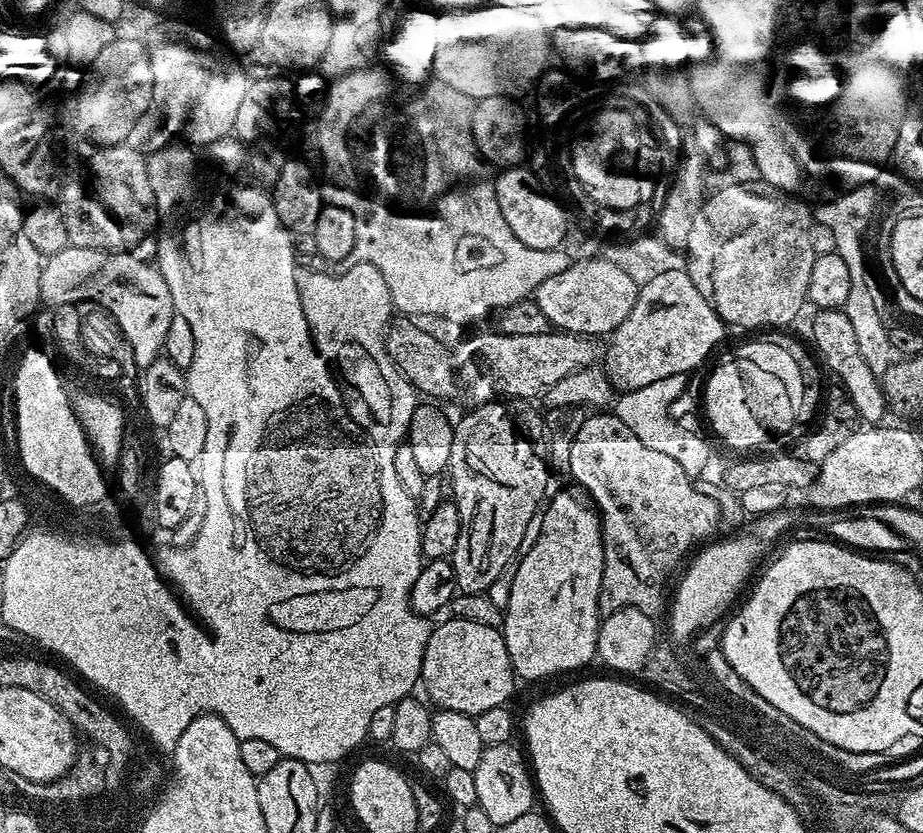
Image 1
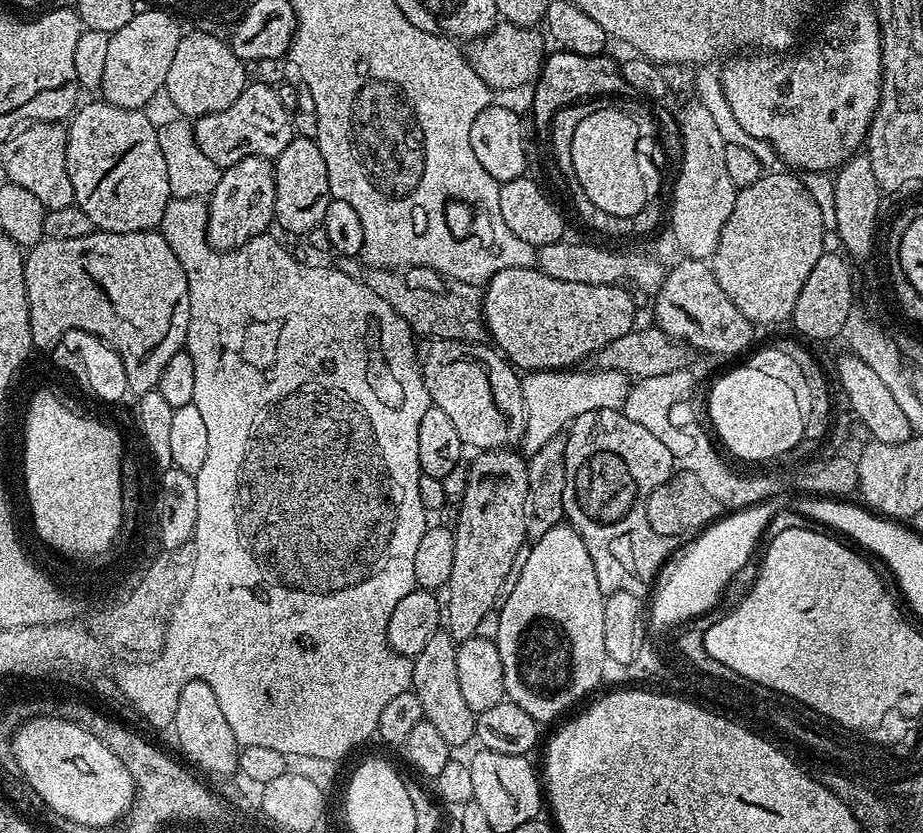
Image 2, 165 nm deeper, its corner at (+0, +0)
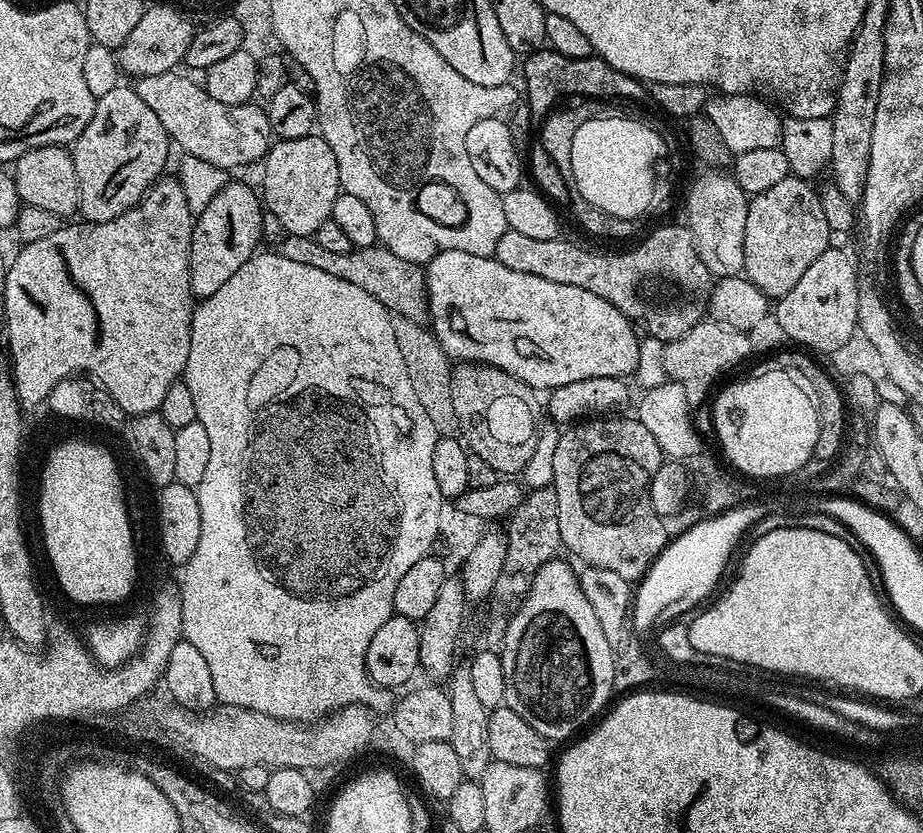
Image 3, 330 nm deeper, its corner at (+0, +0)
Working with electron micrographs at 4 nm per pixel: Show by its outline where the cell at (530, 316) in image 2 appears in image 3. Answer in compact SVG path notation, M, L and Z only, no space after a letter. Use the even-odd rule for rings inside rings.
M446 250L439 252L426 265L425 282L428 284L428 315L430 329L442 350L452 362L467 362L470 364L489 364L522 382L526 382L534 390L551 390L558 386L570 386L570 382L582 382L582 378L628 378L635 373L640 357L641 337L636 336L637 329L631 320L618 310L618 306L610 306L606 298L598 298L598 294L590 294L590 290L582 290L582 286L562 286L562 282L550 282L546 278L538 278L535 274L521 274L519 270L510 270L502 266L490 256L466 254L466 250Z

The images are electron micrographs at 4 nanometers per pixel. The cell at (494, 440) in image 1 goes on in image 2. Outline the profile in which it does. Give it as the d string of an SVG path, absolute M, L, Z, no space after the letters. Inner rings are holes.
M512 448L480 450L473 455L476 457L468 464L466 494L458 508L460 521L454 524L456 534L454 570L450 570L450 578L446 585L446 593L448 592L448 600L446 596L446 630L457 642L469 640L475 636L481 618L490 614L497 607L498 601L517 567L518 557L526 544L526 514L529 505L528 461L519 451L517 452Z

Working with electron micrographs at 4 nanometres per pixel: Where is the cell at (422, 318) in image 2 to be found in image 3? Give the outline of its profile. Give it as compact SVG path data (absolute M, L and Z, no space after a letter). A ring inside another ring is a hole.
M286 234L283 241L275 244L274 250L284 258L289 258L306 266L317 267L334 278L340 278L366 291L372 297L382 302L384 308L393 315L410 318L416 322L425 321L428 315L428 284L425 282L425 269L404 258L398 257L385 248L384 245L375 244L370 247L355 248L346 254L331 253L318 245L315 237Z

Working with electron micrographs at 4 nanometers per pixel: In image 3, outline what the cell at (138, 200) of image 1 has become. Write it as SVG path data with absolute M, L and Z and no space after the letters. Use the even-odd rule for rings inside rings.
M121 86L106 94L96 97L94 118L82 130L70 151L74 162L74 174L78 174L78 194L80 195L79 215L87 223L110 222L118 218L118 214L126 214L147 194L148 189L161 179L164 167L168 164L168 148L170 141L166 130L162 130L162 122L154 115L154 110L138 98L135 87Z

